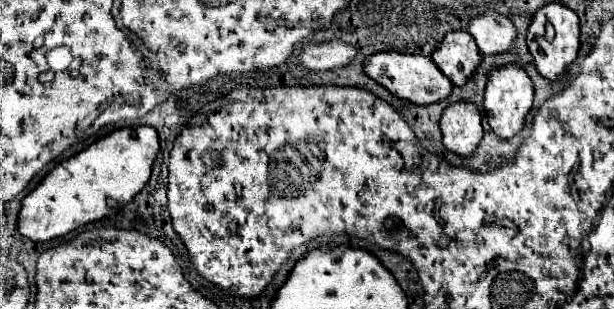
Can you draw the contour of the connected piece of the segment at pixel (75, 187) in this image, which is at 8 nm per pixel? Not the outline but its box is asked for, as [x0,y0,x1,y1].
[19,125,159,243]

